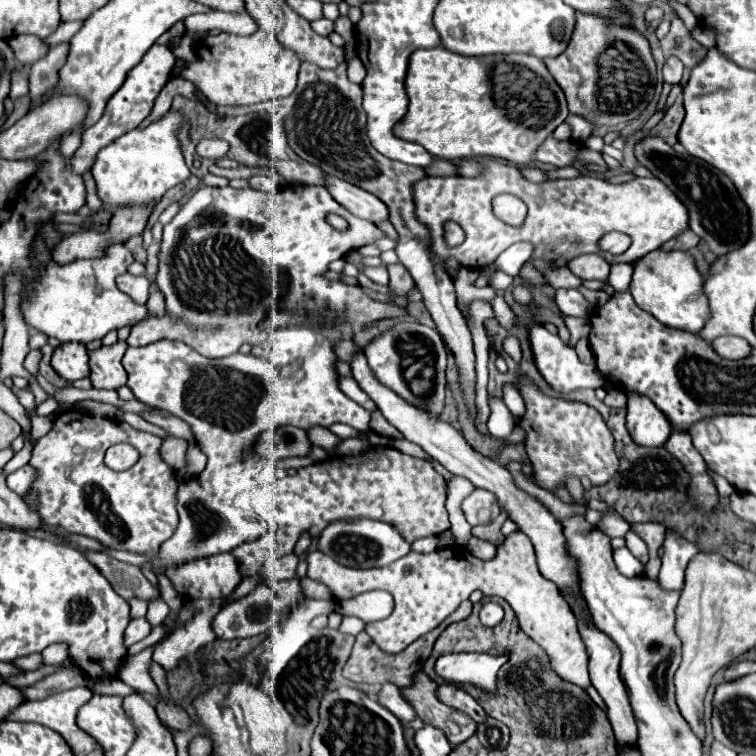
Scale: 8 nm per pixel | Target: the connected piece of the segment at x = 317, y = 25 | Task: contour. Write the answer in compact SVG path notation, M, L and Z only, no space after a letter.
M316 19L316 21L312 21L310 25L312 25L312 29L314 29L318 35L324 35L324 37L334 31L334 23L332 23L330 19Z

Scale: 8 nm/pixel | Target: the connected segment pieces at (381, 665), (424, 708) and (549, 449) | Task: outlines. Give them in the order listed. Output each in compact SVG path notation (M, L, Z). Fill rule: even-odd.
M470 601L460 603L460 607L458 607L452 615L448 615L436 629L428 631L424 637L418 637L412 645L408 645L408 649L404 649L404 651L400 651L400 653L384 653L384 651L372 641L372 637L368 637L368 633L362 631L360 635L356 635L356 643L354 643L354 649L352 649L352 657L350 657L350 661L348 661L346 667L344 667L344 677L348 677L348 679L354 681L354 683L386 683L386 681L392 681L394 685L410 685L412 675L414 675L418 669L422 669L422 663L426 661L426 657L430 657L432 647L434 647L436 639L440 637L440 633L442 633L450 623L460 621L460 619L468 617L470 613L472 613Z
M410 685L400 689L402 697L414 707L418 717L428 725L442 729L450 745L456 747L474 735L476 723L468 715L440 703L434 691L436 691L436 685Z
M518 377L516 387L526 403L526 413L518 427L526 431L524 447L538 487L554 493L562 503L574 505L574 499L566 487L568 477L588 477L592 485L602 485L616 473L618 457L614 453L614 437L594 407L582 401L550 397L528 377Z

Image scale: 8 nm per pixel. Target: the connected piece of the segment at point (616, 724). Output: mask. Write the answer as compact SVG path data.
M576 617L576 621L578 621L580 637L582 637L582 641L586 645L586 651L588 651L588 657L590 657L590 681L596 687L596 691L600 693L600 697L604 699L606 707L608 707L606 715L612 723L618 745L634 745L636 739L638 739L638 733L636 733L634 715L632 715L632 709L630 709L630 703L628 703L626 685L620 679L620 649L606 633L600 633L600 629L594 627L594 621L588 623L588 625L584 625L584 621L580 621L580 617Z

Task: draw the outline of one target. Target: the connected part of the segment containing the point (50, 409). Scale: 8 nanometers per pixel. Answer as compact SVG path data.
M48 397L46 401L42 401L42 403L38 405L36 413L38 413L38 415L52 415L52 413L56 413L60 407L64 407L64 405L58 403L54 397Z

